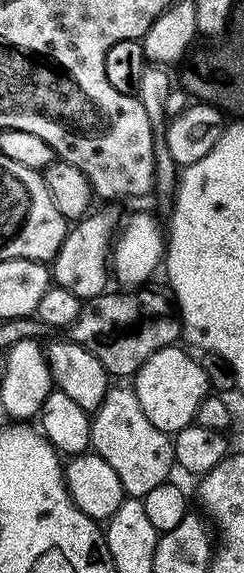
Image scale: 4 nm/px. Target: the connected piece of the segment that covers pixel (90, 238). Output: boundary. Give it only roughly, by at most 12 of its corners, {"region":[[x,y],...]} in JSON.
{"region":[[116,207],[69,226],[53,284],[81,301],[105,294]]}

